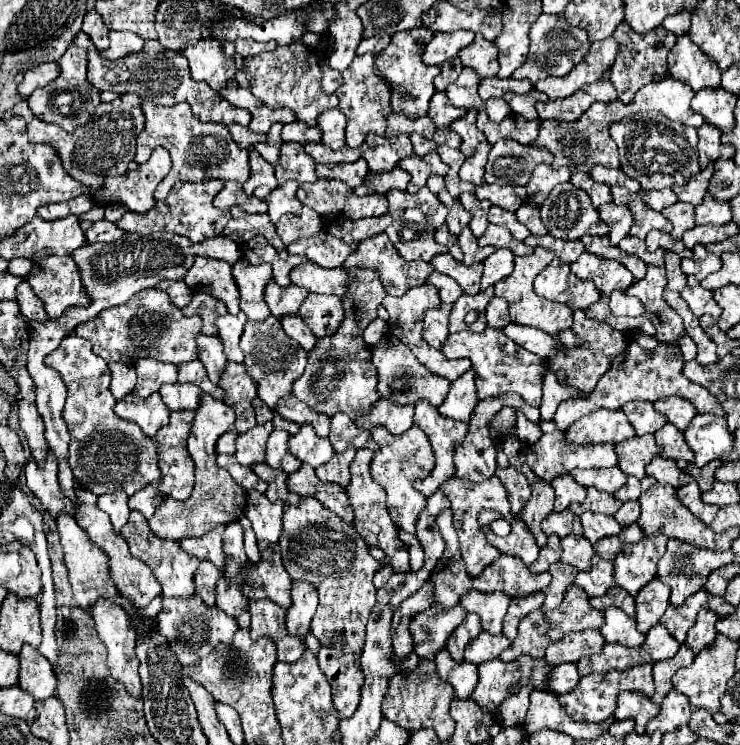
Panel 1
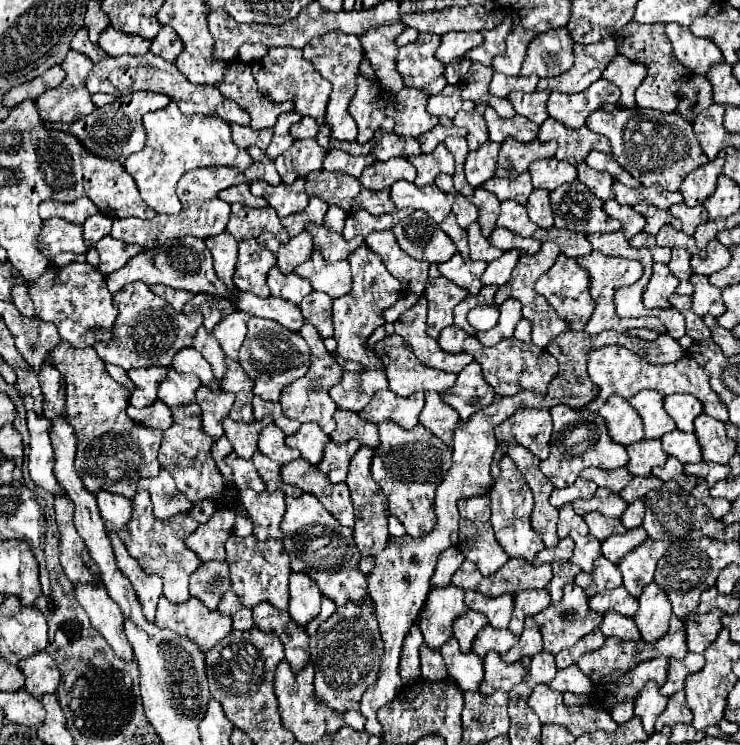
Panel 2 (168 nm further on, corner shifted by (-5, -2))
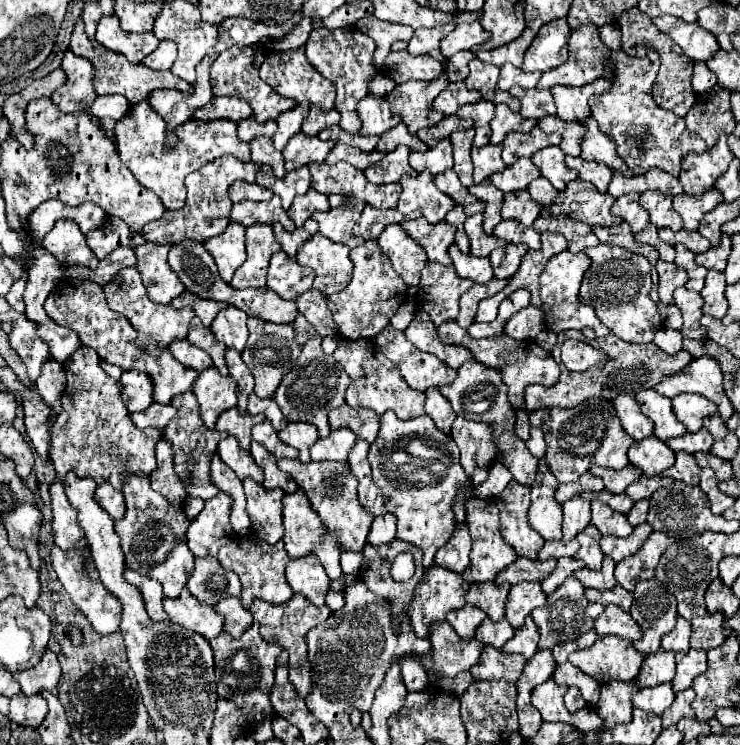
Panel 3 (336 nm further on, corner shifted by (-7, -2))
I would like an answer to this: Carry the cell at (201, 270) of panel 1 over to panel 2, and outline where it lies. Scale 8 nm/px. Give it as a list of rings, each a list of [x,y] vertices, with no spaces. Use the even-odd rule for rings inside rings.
[[[222,232],[218,236],[208,238],[206,246],[212,252],[214,270],[216,270],[218,278],[226,284],[226,288],[230,288],[234,292],[236,288],[232,284],[232,274],[234,274],[234,264],[236,264],[236,258],[238,258],[238,244],[236,244],[236,240],[228,232]]]

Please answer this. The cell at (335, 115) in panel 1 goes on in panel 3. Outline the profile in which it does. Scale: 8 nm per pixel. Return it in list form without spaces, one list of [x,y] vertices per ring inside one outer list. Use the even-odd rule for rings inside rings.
[[[346,26],[338,30],[312,30],[306,42],[306,58],[312,62],[318,72],[336,86],[336,110],[342,114],[340,128],[356,134],[360,130],[360,118],[356,114],[356,104],[368,94],[368,84],[372,76],[378,74],[378,68],[372,64],[376,44],[370,36],[362,34],[356,26]]]

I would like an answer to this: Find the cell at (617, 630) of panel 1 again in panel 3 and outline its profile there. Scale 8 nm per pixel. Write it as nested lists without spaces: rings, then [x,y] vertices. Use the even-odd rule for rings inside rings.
[[[616,606],[604,608],[602,616],[594,624],[594,630],[598,632],[598,636],[616,634],[616,636],[622,636],[626,640],[638,640],[642,636],[642,630],[634,622],[634,618],[628,612],[624,612],[622,608],[616,608]]]

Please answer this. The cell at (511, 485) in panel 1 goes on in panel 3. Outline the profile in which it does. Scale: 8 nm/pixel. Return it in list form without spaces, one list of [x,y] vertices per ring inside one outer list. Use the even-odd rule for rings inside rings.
[[[512,480],[504,492],[494,498],[500,510],[500,530],[504,540],[516,550],[518,556],[536,560],[544,538],[528,524],[528,506],[530,506],[530,486],[524,486]]]

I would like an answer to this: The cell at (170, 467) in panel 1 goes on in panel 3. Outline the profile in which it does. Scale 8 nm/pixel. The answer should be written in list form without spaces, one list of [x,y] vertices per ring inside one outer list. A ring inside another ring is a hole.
[[[192,392],[176,394],[170,404],[178,410],[178,414],[168,424],[168,428],[164,430],[164,436],[172,442],[172,450],[174,450],[174,470],[182,478],[182,484],[184,484],[188,496],[196,496],[196,498],[202,498],[202,500],[210,500],[212,496],[218,494],[218,488],[210,482],[210,462],[212,462],[212,456],[216,454],[218,442],[226,434],[222,434],[218,430],[206,428],[206,424],[200,420],[198,400],[196,400],[196,396]]]

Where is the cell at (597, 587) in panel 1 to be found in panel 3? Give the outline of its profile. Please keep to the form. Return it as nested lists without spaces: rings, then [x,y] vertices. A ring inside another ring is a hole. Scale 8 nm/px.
[[[604,556],[604,562],[602,562],[602,570],[600,572],[592,572],[588,568],[582,568],[582,570],[576,570],[574,572],[574,578],[578,578],[584,588],[610,590],[612,586],[616,586],[614,566],[616,566],[616,562],[610,556]]]

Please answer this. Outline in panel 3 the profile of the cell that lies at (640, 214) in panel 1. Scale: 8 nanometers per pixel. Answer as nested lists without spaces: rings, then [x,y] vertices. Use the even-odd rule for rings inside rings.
[[[644,192],[640,196],[640,206],[650,214],[650,222],[658,228],[682,228],[682,220],[672,208],[672,196],[664,196],[662,192]]]

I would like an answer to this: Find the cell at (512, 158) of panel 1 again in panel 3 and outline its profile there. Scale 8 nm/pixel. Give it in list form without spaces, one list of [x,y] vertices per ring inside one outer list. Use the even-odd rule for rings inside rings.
[[[540,126],[532,128],[532,132],[510,132],[502,146],[502,160],[506,166],[512,166],[518,158],[524,158],[524,156],[532,156],[534,152],[538,152],[540,148],[546,148],[550,144],[560,144],[560,134],[546,134],[540,130]]]

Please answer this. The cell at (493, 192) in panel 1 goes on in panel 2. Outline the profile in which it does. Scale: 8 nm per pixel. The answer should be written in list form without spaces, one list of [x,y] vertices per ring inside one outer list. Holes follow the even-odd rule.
[[[524,172],[520,174],[516,180],[504,180],[504,178],[490,178],[484,188],[492,194],[498,196],[500,202],[504,200],[516,200],[518,204],[526,204],[530,192],[534,190],[532,188],[532,182],[530,182],[530,174]]]

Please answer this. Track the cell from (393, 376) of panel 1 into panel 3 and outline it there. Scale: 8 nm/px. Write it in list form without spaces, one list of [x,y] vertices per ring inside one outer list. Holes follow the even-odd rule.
[[[392,326],[378,332],[374,338],[374,344],[388,360],[392,360],[400,368],[402,378],[412,390],[424,392],[430,386],[450,384],[456,378],[456,370],[448,368],[436,356],[414,348],[406,340],[404,332]]]

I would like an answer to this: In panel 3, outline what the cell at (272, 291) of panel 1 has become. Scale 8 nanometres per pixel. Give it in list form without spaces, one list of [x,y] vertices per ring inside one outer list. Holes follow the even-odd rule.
[[[282,250],[276,252],[268,266],[268,288],[272,288],[284,300],[296,300],[308,292],[314,282],[312,268],[304,268]]]

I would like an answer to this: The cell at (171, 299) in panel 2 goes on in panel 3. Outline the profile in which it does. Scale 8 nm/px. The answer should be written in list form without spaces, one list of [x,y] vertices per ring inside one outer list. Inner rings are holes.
[[[146,242],[134,250],[138,258],[136,270],[148,290],[148,298],[158,304],[170,304],[184,292],[184,284],[180,284],[178,276],[166,262],[170,248],[170,244]]]

